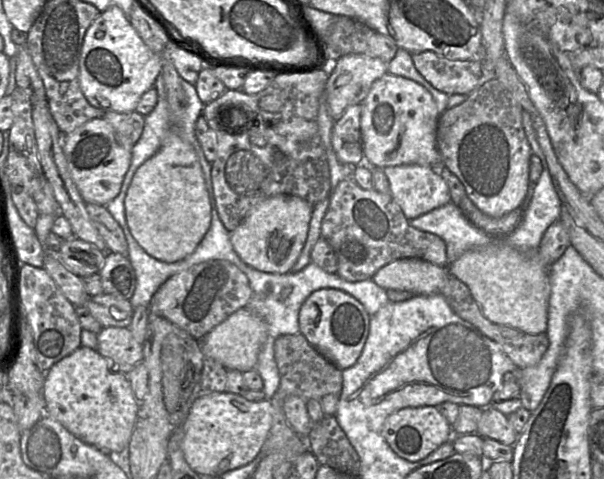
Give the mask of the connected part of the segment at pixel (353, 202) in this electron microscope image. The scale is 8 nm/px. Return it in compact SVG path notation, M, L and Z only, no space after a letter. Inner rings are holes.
M353 178L345 179L337 185L321 223L321 237L336 254L336 274L350 282L371 279L381 267L404 258L418 258L438 266L447 266L446 244L439 236L412 227L390 193L380 193L374 188L364 190Z

